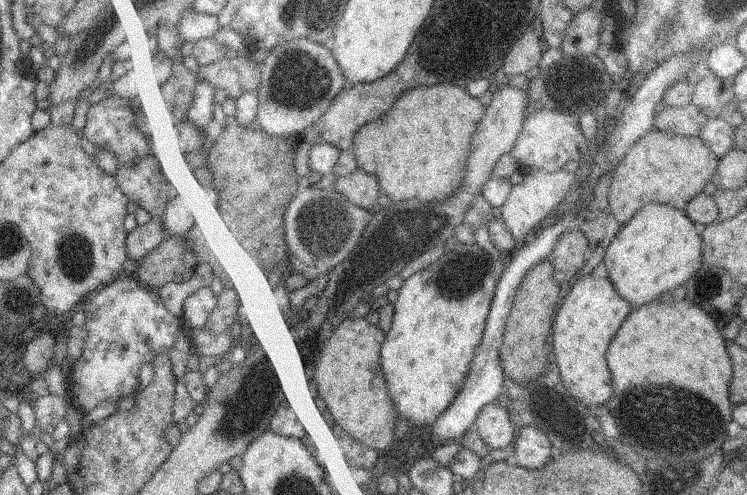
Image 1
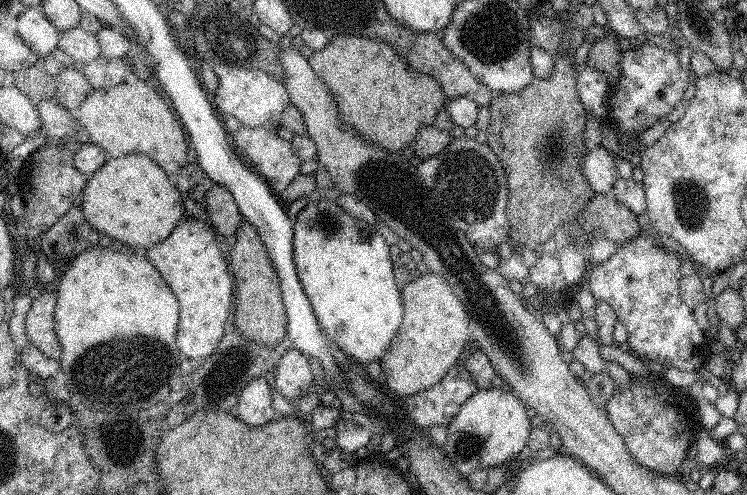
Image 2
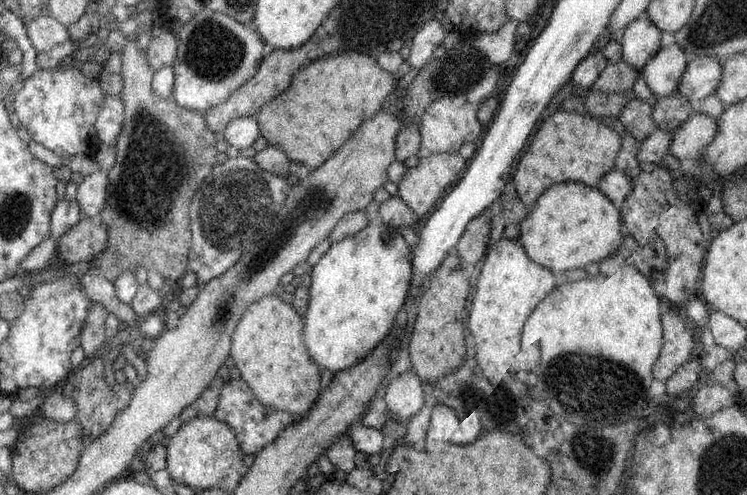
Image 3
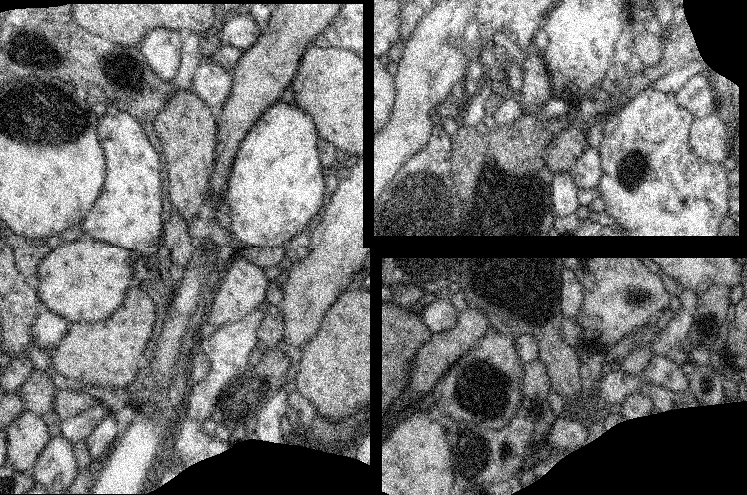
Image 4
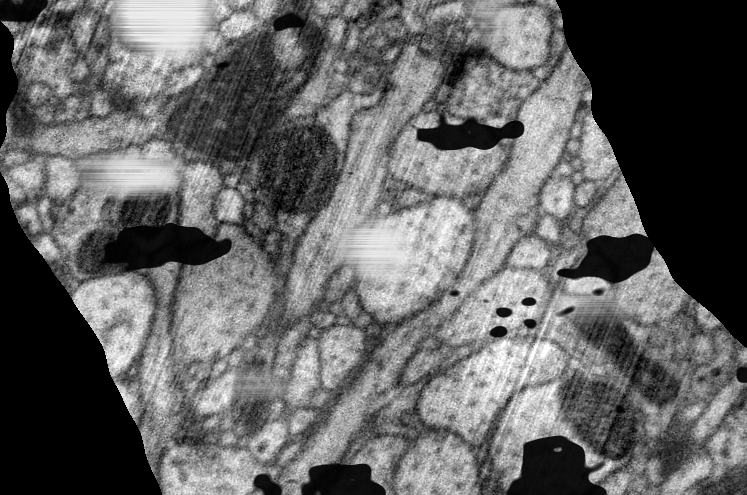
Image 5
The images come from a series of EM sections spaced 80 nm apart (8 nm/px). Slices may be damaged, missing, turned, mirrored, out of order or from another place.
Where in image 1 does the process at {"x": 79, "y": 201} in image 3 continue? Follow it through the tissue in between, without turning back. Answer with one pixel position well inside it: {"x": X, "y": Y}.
{"x": 179, "y": 214}

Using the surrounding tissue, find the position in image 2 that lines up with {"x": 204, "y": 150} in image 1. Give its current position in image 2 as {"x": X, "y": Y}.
{"x": 584, "y": 107}

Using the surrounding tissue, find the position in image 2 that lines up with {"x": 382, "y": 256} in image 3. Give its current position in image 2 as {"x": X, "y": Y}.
{"x": 317, "y": 231}

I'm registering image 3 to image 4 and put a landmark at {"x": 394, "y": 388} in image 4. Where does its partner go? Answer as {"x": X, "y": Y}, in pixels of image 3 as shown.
{"x": 303, "y": 70}

